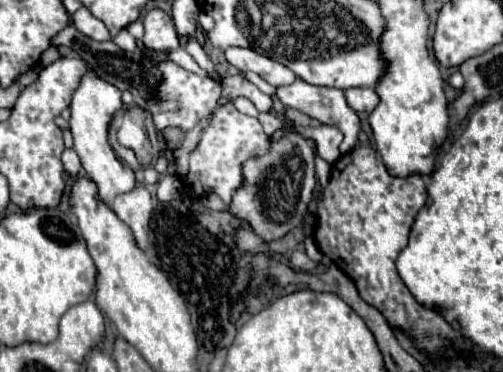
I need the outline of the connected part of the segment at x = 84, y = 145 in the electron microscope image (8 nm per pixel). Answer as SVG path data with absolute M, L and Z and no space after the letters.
M88 68L86 74L80 78L80 86L76 88L70 104L72 110L70 130L74 136L74 150L82 160L82 168L98 184L98 196L104 202L112 202L114 196L130 192L136 186L134 172L116 158L114 150L108 144L108 122L112 120L114 112L120 108L122 108L122 92L110 82L96 76L92 68Z

